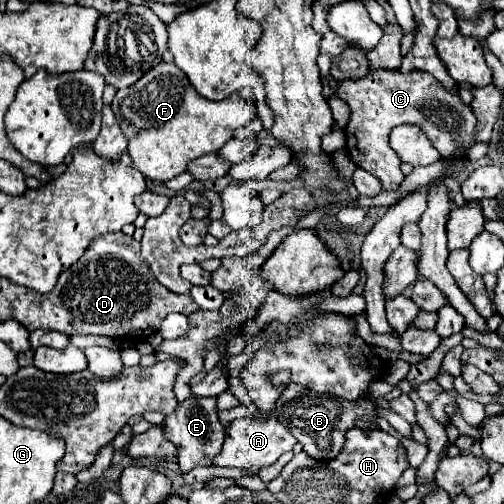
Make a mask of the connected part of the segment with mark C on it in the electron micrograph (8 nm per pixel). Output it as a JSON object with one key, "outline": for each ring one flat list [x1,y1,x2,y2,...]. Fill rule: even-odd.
{"outline":[[378,70,356,82,338,82,338,96,348,102,352,118,346,126,346,150,352,162,376,176,382,182,384,192,394,192,404,174,400,170,400,158,388,146,388,134,394,126,416,124,424,130,442,158,454,152,466,152,476,142,476,116,458,94,448,92,434,76,426,72,400,74,398,70]]}

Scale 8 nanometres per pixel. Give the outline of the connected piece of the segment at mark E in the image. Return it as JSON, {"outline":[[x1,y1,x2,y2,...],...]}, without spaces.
{"outline":[[190,396,186,402,180,402,176,410,166,418,164,432,170,440,174,440,178,448,178,464,180,470,186,474,196,466,212,466,212,460,218,456,224,444,224,426,218,422,218,408,216,398,196,398]]}

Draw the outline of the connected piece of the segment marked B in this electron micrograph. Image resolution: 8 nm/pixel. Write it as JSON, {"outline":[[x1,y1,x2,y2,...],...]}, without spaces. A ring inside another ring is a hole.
{"outline":[[290,384,284,394,280,396,280,402,276,402,276,408,268,414,276,414,280,418,280,422,284,422,284,426,288,426,288,430,292,430,294,438,304,446,304,450,318,460,332,460,336,458,336,454,340,454,342,446,344,446,344,434,354,428,356,420,366,420,370,424,376,424,376,410,374,410,374,402,370,400,342,400,338,396,330,396,330,394,316,394,312,390,304,390,298,384]]}

